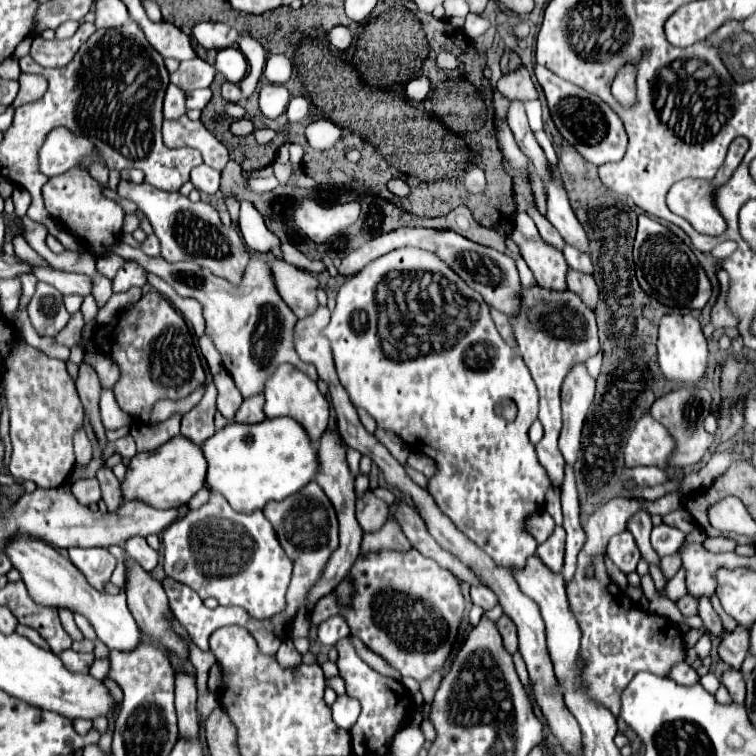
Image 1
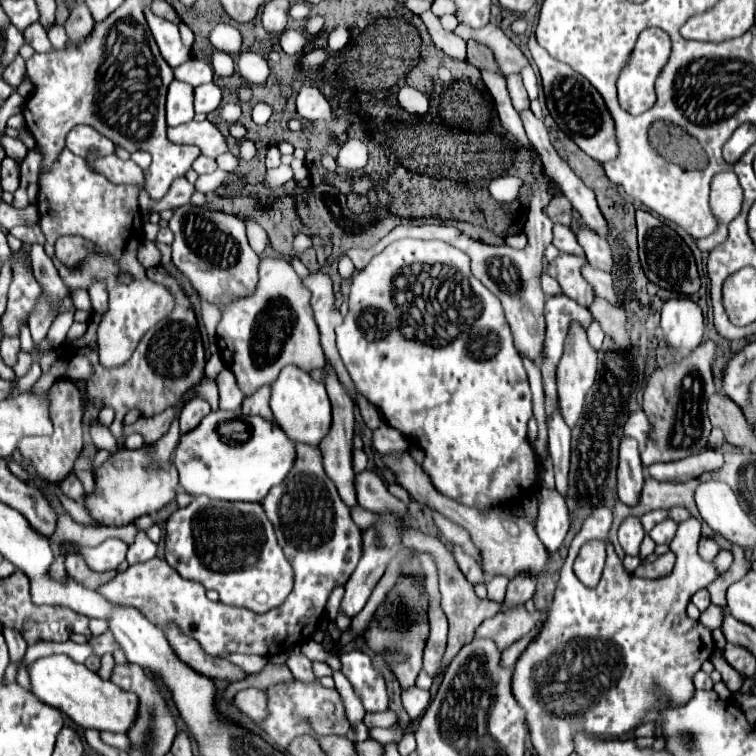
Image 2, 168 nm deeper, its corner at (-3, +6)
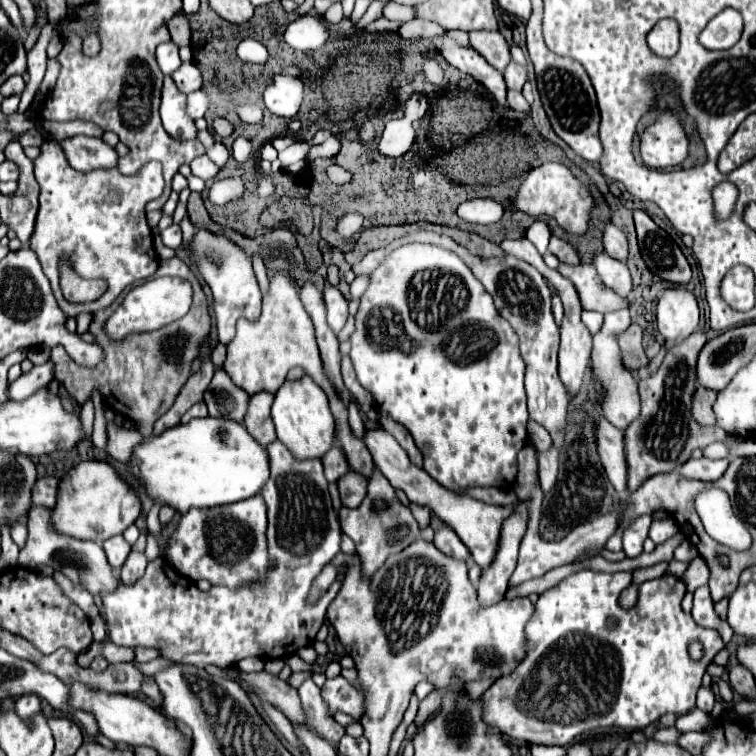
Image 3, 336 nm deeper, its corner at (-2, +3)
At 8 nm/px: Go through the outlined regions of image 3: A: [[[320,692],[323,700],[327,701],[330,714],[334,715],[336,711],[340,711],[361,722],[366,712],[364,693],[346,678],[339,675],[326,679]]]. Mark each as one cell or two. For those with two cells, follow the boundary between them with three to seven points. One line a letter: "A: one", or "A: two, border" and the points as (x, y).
A: one

